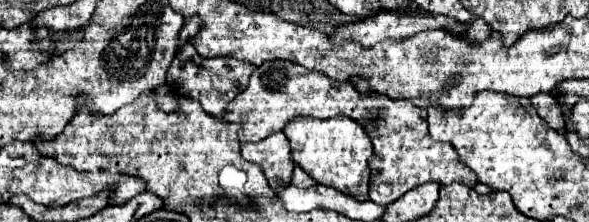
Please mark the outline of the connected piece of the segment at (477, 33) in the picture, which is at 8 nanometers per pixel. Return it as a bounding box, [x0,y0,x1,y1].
[464,18,490,42]

